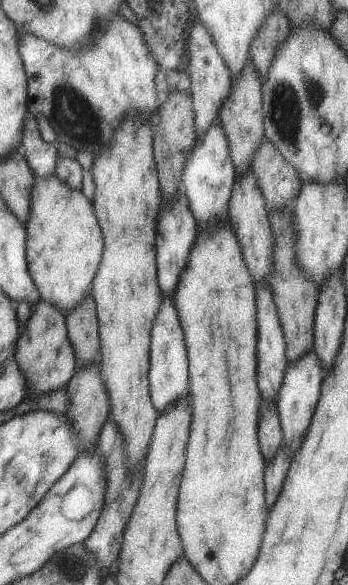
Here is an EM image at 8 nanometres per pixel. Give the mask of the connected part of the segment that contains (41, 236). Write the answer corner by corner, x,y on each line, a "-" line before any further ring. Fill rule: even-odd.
54,173
47,177
34,175
33,185
29,191
28,214
29,217
27,217
24,228
26,231
25,259
29,275
37,288
40,299
47,301
49,305
59,307
65,315
77,303
81,303
87,293
90,293
93,275
97,271
97,265
99,265
101,253
103,253
103,236
99,222
93,213
89,199
79,189
71,189

